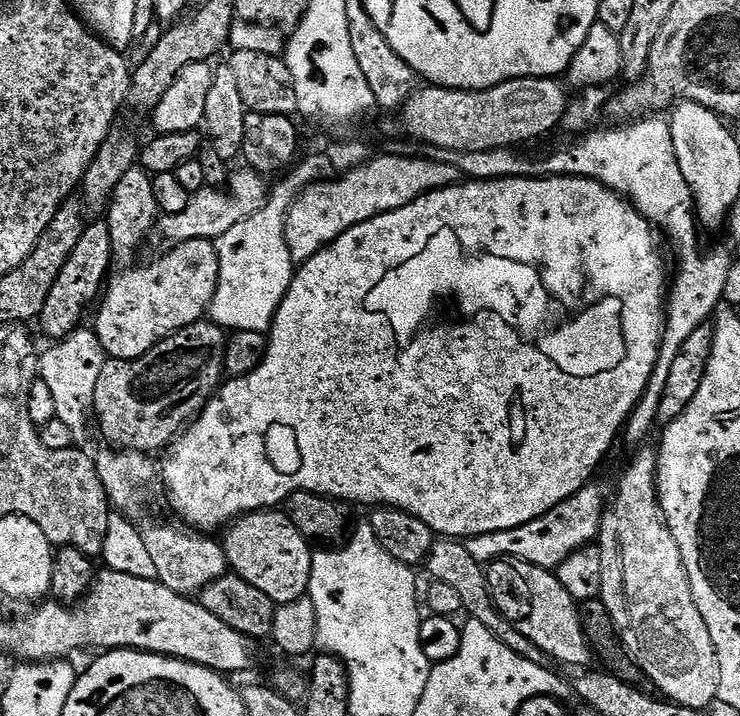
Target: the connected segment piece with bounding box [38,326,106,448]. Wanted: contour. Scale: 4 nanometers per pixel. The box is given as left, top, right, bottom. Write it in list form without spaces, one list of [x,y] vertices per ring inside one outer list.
[[[77,328],[67,338],[54,345],[51,345],[45,354],[39,357],[38,360],[38,374],[41,381],[50,390],[51,398],[54,400],[56,420],[66,426],[71,432],[73,443],[79,448],[86,447],[88,444],[88,420],[90,424],[90,411],[95,405],[95,397],[97,390],[97,382],[104,373],[104,360],[105,355],[102,351],[100,338],[96,335],[95,331],[91,328]]]

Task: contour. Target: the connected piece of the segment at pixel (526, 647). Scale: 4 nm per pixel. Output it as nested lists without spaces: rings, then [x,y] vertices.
[[[433,543],[431,553],[426,561],[427,568],[433,581],[445,583],[457,592],[461,599],[463,611],[471,619],[482,622],[482,625],[486,626],[486,630],[490,630],[490,634],[494,634],[494,638],[498,642],[502,642],[502,646],[507,646],[509,650],[514,650],[514,654],[518,654],[534,664],[543,665],[545,663],[544,652],[529,644],[526,638],[522,638],[522,634],[518,634],[518,630],[514,630],[510,621],[497,610],[495,602],[492,601],[492,595],[488,593],[488,572],[485,565],[474,559],[463,543]]]

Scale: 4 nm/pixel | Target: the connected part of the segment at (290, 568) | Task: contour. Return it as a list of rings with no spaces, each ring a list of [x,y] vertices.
[[[248,514],[237,519],[227,529],[228,537],[222,540],[231,571],[277,606],[295,604],[308,595],[314,552],[308,549],[305,533],[292,524],[283,524],[272,514]]]

